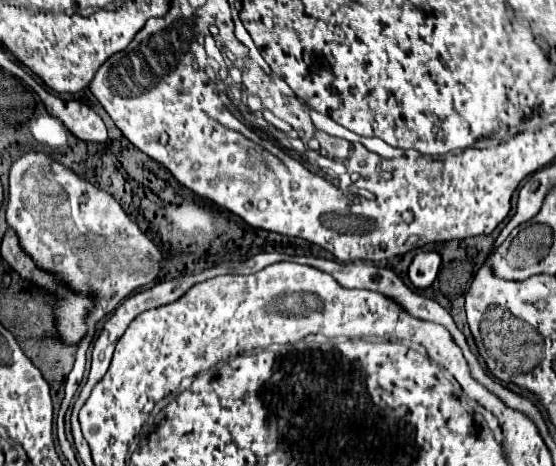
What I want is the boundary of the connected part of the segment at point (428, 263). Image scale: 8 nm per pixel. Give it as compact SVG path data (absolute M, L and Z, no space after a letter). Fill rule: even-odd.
M421 251L415 255L413 263L409 265L409 279L413 287L417 289L427 289L433 285L437 271L441 265L441 257L435 251Z

